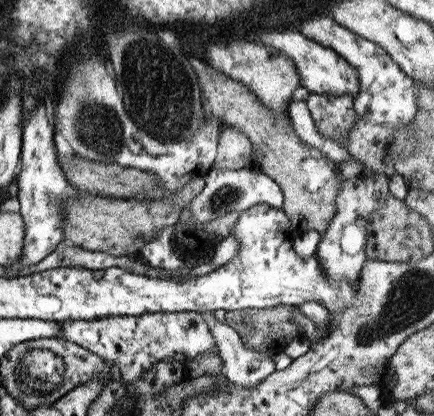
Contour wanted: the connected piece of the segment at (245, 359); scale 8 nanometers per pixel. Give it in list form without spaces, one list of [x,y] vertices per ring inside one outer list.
[[[213,311],[201,312],[214,334],[218,353],[223,361],[222,373],[237,387],[257,387],[275,372],[275,362],[267,355],[245,347],[237,332],[213,317]]]

